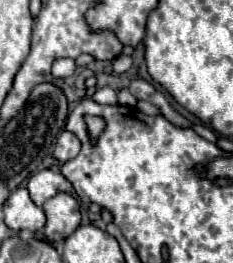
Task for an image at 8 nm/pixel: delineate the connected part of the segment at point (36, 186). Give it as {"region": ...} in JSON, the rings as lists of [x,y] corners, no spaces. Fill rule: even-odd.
{"region":[[[43,169],[43,171],[35,173],[35,175],[29,179],[27,191],[29,191],[29,197],[33,199],[33,203],[35,203],[37,207],[43,207],[43,203],[45,203],[47,199],[51,199],[53,195],[57,195],[59,191],[73,193],[73,187],[71,187],[71,183],[69,183],[59,171]]]}

